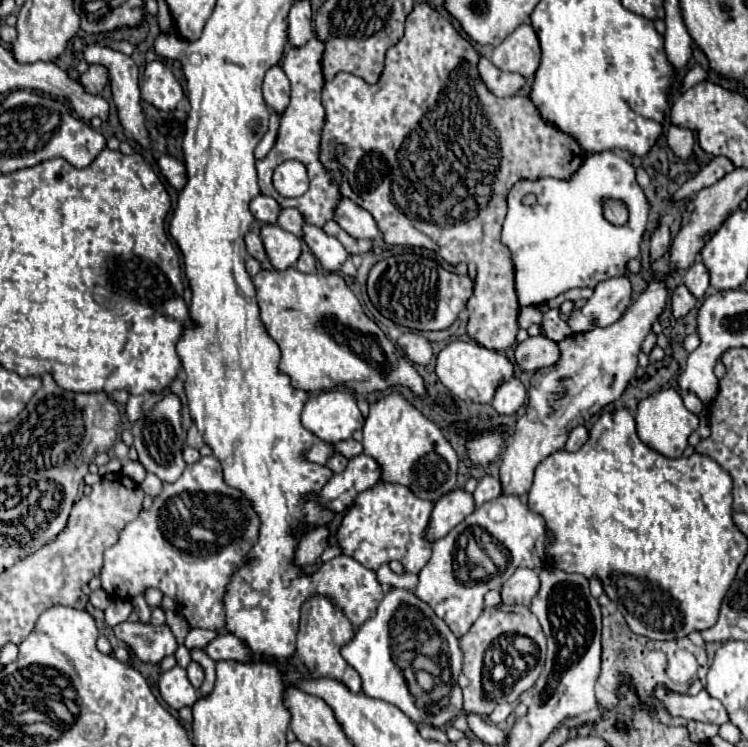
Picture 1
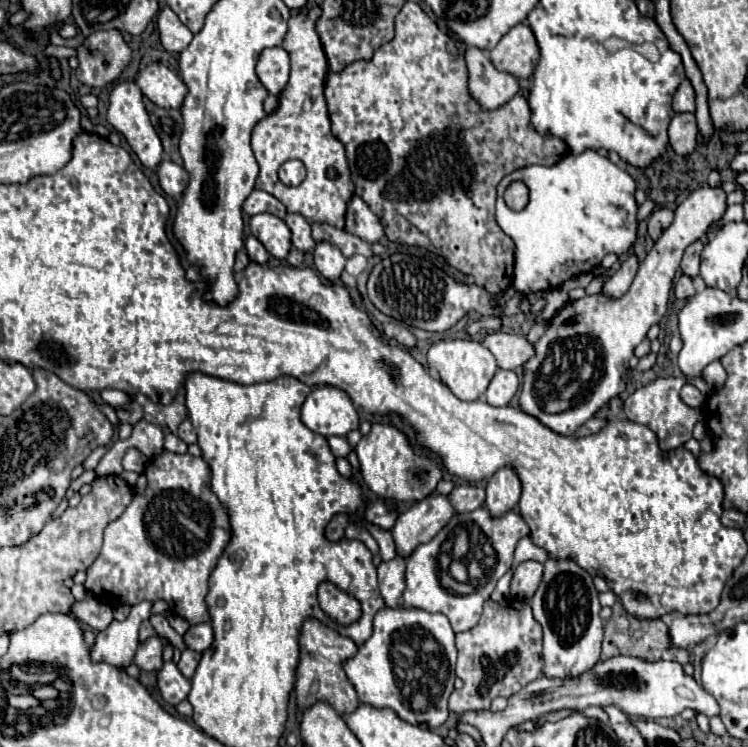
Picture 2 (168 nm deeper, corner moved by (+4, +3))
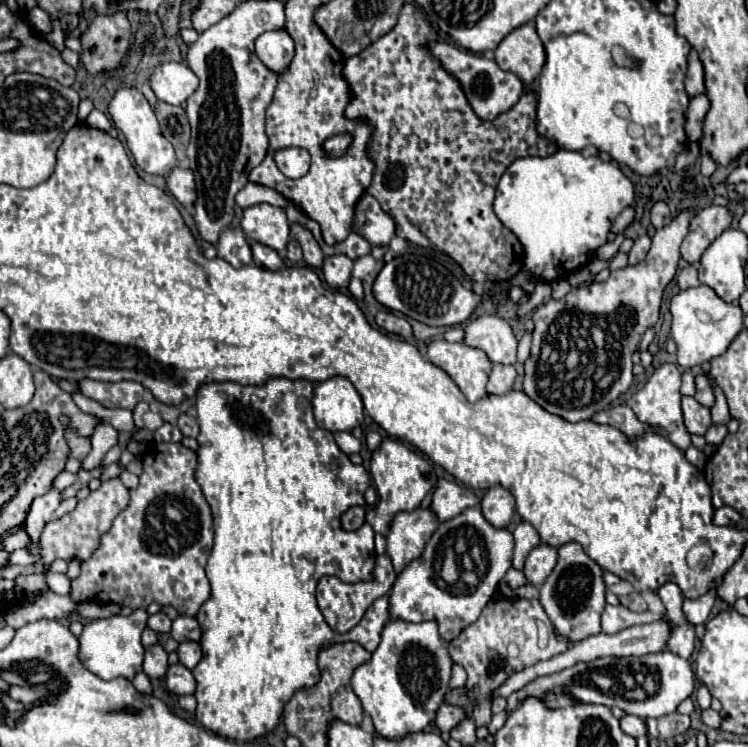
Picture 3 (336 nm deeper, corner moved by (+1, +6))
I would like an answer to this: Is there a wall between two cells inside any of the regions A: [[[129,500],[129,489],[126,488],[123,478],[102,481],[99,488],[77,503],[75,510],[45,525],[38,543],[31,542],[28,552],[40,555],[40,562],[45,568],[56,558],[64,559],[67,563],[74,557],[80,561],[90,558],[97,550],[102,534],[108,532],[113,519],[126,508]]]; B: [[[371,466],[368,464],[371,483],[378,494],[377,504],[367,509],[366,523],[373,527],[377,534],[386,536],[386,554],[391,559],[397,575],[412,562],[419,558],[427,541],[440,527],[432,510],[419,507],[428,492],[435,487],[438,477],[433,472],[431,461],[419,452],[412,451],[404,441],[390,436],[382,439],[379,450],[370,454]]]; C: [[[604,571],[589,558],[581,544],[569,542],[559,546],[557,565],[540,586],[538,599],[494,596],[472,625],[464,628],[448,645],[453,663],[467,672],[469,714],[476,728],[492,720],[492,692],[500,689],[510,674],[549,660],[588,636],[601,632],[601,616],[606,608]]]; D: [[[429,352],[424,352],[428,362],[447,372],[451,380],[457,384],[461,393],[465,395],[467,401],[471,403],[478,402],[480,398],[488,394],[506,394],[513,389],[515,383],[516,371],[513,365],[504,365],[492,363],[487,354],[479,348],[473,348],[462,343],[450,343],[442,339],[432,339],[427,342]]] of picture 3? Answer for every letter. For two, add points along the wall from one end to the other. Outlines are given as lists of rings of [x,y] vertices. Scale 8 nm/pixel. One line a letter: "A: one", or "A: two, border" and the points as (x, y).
A: one
B: two, border (418, 507), (399, 511), (390, 522), (387, 535)
C: two, border (538, 598), (541, 607), (556, 631), (572, 642)
D: two, border (492, 363), (485, 384), (485, 389), (488, 392)

